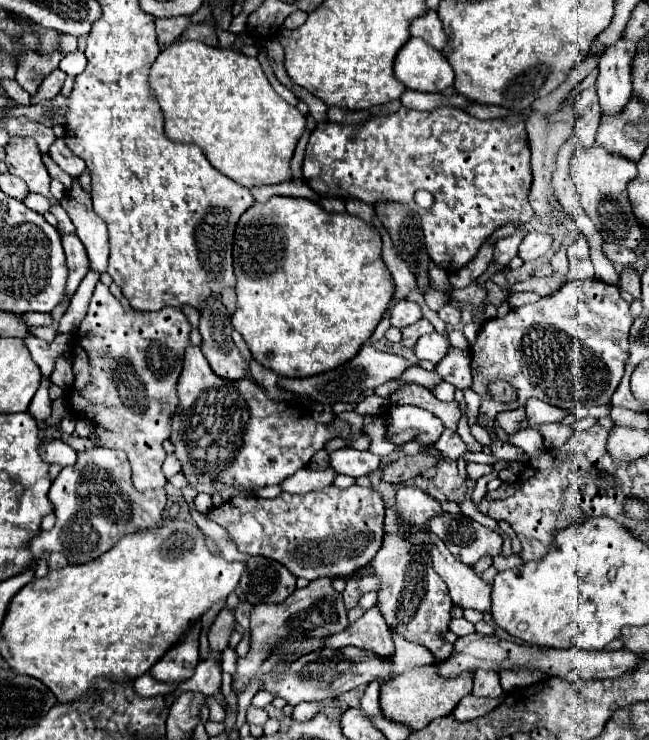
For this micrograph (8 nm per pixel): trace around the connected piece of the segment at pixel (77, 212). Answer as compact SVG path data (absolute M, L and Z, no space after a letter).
M72 180L72 188L66 190L60 206L68 212L72 224L76 226L76 236L86 246L90 268L106 272L108 264L108 230L106 222L92 210L90 194L80 186L80 180Z

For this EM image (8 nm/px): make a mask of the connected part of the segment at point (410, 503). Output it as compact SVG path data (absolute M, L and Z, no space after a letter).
M418 488L398 490L398 522L412 522L414 526L428 528L428 520L442 514L440 502L430 498Z

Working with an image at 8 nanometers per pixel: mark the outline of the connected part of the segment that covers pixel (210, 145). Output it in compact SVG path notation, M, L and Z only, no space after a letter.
M178 42L162 50L152 64L150 90L164 112L166 136L174 142L194 142L200 146L210 164L240 186L250 188L292 180L290 160L296 142L304 134L306 118L274 92L256 58L248 58L236 50L212 48L202 42Z

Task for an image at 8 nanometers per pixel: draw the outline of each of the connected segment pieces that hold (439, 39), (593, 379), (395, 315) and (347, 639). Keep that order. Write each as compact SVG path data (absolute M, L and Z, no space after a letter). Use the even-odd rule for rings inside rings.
M426 10L420 18L412 20L410 24L410 34L418 36L422 40L426 40L430 46L434 46L436 50L444 50L446 44L446 34L442 30L442 22L438 18L438 14L434 10Z
M596 278L592 280L568 280L558 292L552 296L540 298L536 304L526 304L510 310L504 318L492 318L488 320L480 332L476 342L472 344L472 360L476 364L476 370L480 374L472 372L472 386L476 394L480 394L480 414L482 418L480 426L486 430L496 430L498 412L504 410L516 410L526 404L528 398L538 398L542 402L548 402L552 406L572 410L576 406L602 406L610 402L610 396L616 392L626 364L628 354L628 332L632 326L630 306L622 300L620 290L616 286L610 286L606 282L600 282ZM492 378L500 378L510 382L518 390L516 402L500 404L494 402L488 392L486 384Z
M400 300L390 308L390 324L398 328L406 328L422 318L422 310L416 302L410 300Z
M372 606L370 610L366 610L364 616L356 624L352 624L350 628L346 628L344 632L332 634L326 640L326 646L340 648L340 646L348 646L350 642L354 642L354 646L370 648L376 654L386 654L386 656L394 654L390 630L382 618L378 606Z

